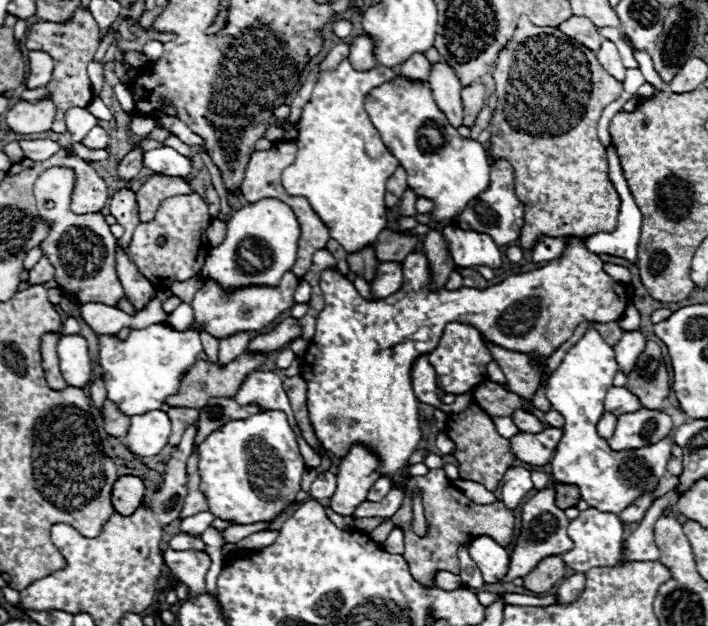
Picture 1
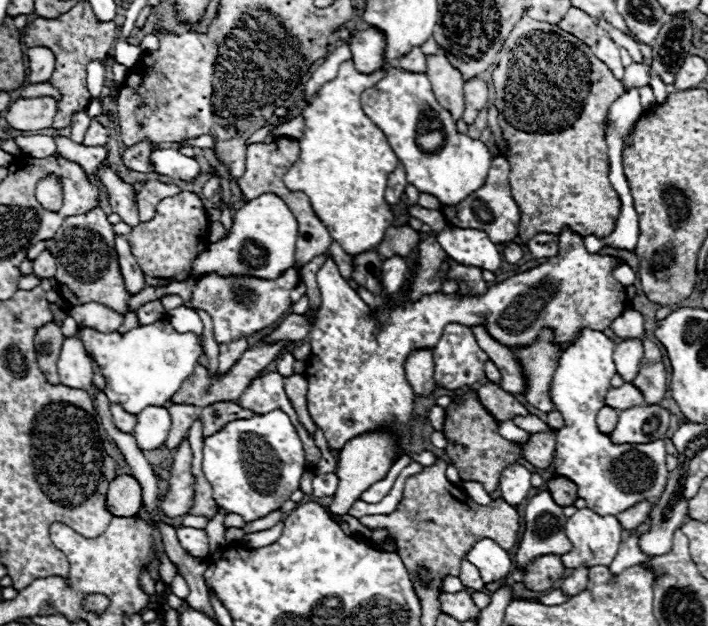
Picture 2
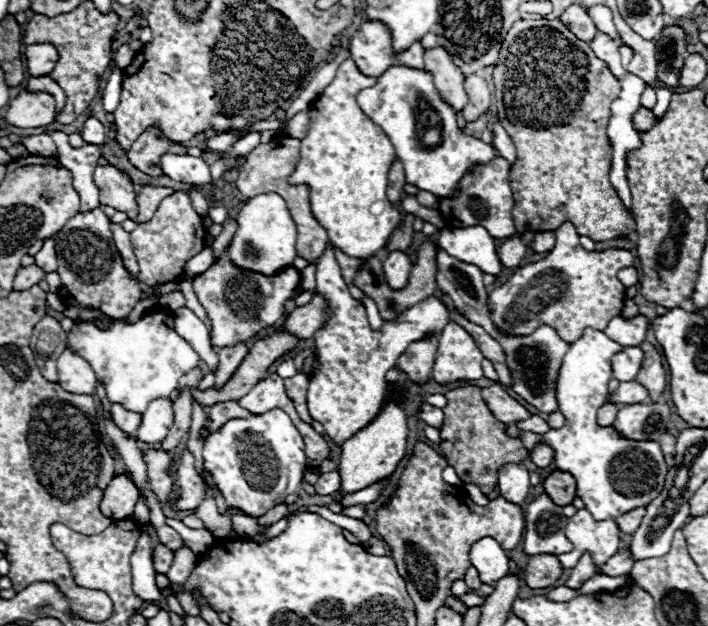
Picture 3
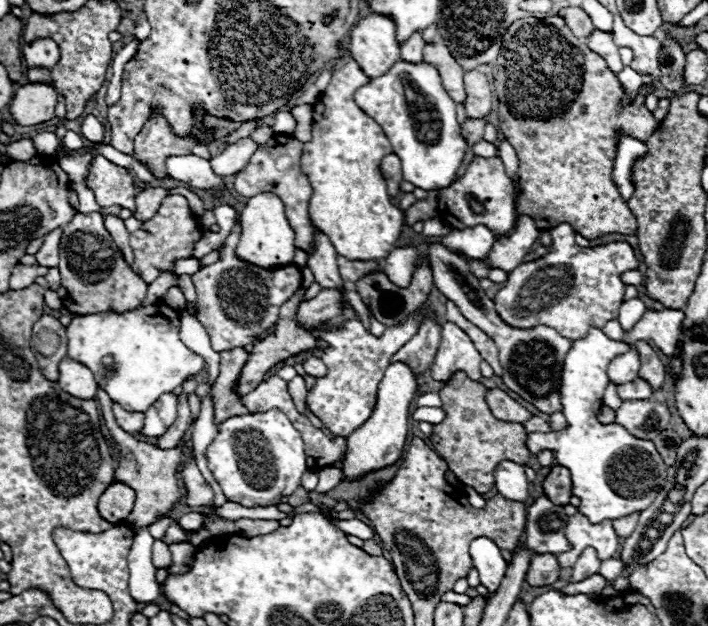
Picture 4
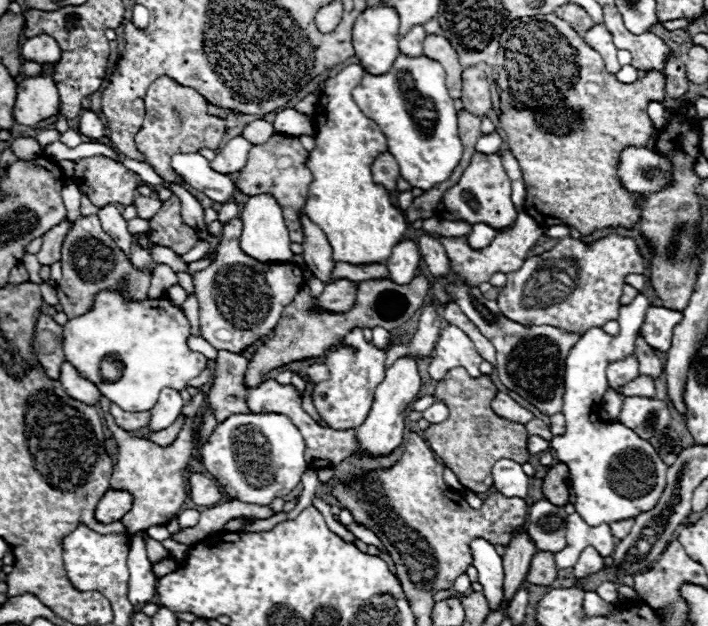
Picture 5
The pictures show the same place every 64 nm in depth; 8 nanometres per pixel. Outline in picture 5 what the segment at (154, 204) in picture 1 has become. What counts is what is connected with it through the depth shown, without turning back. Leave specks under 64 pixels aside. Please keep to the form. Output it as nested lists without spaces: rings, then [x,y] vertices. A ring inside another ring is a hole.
[[[154,192],[149,197],[139,195],[134,201],[134,206],[136,206],[136,210],[138,210],[138,218],[150,220],[150,218],[160,210],[162,202],[160,202],[157,192]]]

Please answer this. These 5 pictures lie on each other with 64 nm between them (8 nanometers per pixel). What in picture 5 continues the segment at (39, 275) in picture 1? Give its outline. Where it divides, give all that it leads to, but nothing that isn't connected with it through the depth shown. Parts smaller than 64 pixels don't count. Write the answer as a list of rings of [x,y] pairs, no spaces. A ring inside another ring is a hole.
[[[62,222],[62,224],[54,226],[50,232],[46,232],[42,236],[42,248],[36,254],[38,256],[38,262],[42,266],[52,266],[54,262],[60,260],[60,248],[62,248],[62,240],[64,240],[68,228],[70,228],[70,224],[68,222]]]

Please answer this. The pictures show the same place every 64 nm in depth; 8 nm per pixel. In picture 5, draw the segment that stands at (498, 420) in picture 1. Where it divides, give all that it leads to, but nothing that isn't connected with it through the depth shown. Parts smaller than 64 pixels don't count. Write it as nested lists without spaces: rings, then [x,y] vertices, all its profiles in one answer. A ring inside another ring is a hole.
[[[638,294],[628,305],[620,307],[619,323],[620,334],[618,336],[610,336],[606,334],[602,328],[590,328],[568,352],[566,356],[566,372],[564,372],[564,408],[562,414],[566,416],[566,432],[562,436],[552,436],[552,440],[544,440],[540,436],[530,436],[528,438],[527,447],[530,454],[540,454],[544,450],[554,448],[558,462],[564,462],[570,468],[570,478],[572,478],[572,490],[576,494],[576,512],[586,520],[586,524],[590,526],[598,526],[602,522],[610,524],[610,522],[618,522],[618,520],[626,520],[626,518],[636,518],[642,512],[648,512],[654,508],[658,496],[662,494],[664,486],[666,486],[666,464],[662,462],[662,458],[658,456],[658,452],[654,450],[654,446],[648,440],[638,438],[634,432],[630,432],[626,426],[616,424],[616,422],[602,422],[598,420],[600,412],[600,402],[602,396],[608,388],[608,380],[606,380],[606,368],[608,364],[622,360],[624,356],[634,352],[634,342],[636,342],[636,334],[638,328],[644,320],[644,312],[648,308],[648,300],[646,296]]]

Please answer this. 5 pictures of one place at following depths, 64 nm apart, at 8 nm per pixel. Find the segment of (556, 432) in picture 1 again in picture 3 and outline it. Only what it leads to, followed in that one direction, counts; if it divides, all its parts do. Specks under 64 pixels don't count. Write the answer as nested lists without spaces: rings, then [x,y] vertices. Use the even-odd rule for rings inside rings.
[[[536,444],[532,450],[530,450],[530,460],[538,466],[538,468],[546,468],[552,464],[554,460],[554,450],[548,446],[548,444]]]

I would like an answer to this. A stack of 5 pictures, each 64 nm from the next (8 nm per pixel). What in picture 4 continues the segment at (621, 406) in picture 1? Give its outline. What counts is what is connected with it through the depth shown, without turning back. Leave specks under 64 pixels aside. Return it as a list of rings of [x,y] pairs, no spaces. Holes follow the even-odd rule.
[[[636,378],[632,382],[618,384],[618,396],[622,400],[646,400],[652,396],[652,388],[650,384],[646,384],[646,380]]]

